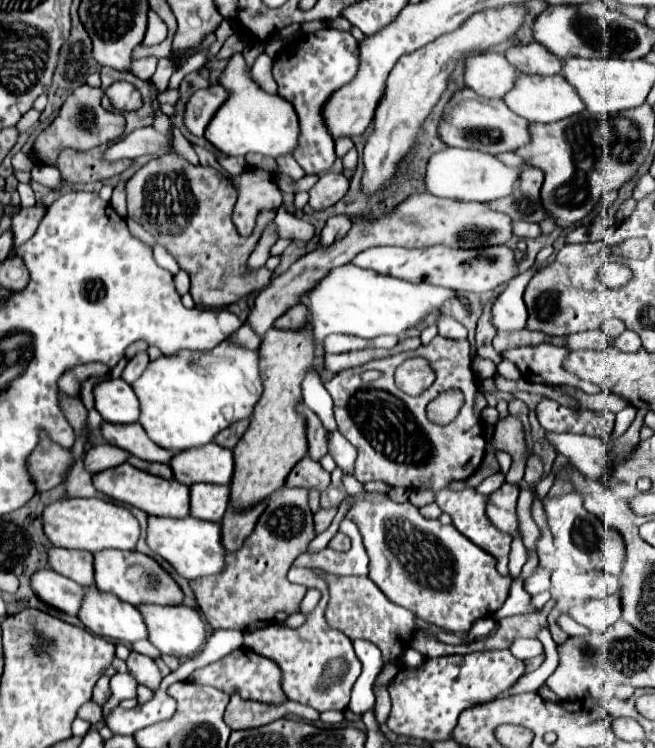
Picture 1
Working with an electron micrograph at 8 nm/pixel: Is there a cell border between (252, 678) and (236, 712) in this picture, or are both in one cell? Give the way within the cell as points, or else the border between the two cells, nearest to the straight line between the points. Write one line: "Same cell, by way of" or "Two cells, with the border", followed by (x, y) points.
Two cells, with the border (230, 697), (232, 695), (239, 695), (245, 700), (256, 700), (257, 702), (266, 702), (267, 704), (280, 704), (287, 700)

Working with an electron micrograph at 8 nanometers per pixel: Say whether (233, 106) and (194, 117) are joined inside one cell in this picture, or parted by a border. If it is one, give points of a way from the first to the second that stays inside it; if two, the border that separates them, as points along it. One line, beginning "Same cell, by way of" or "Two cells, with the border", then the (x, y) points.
Two cells, with the border (204, 135), (205, 128), (209, 125), (211, 118), (219, 109), (219, 106), (222, 106), (223, 102), (228, 98), (228, 91), (225, 89)

